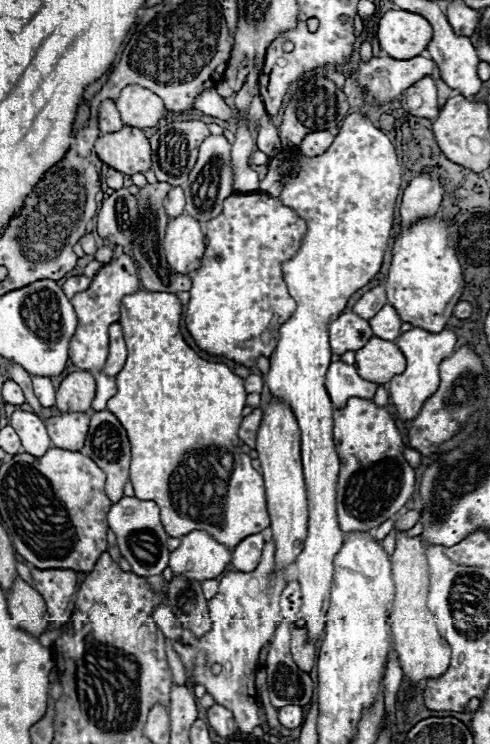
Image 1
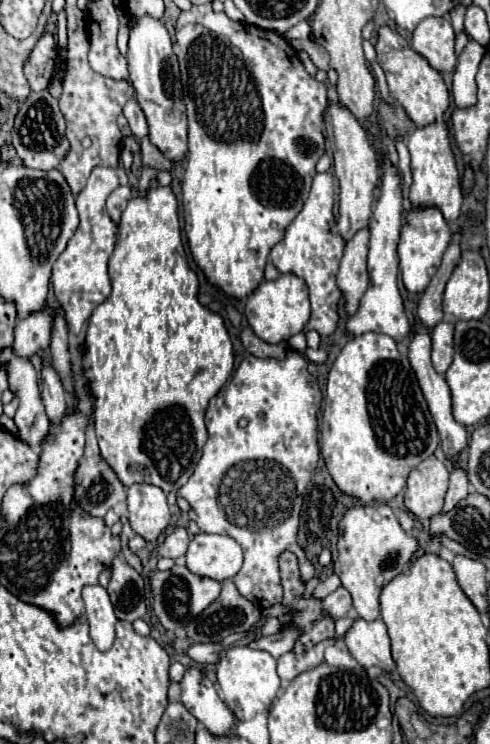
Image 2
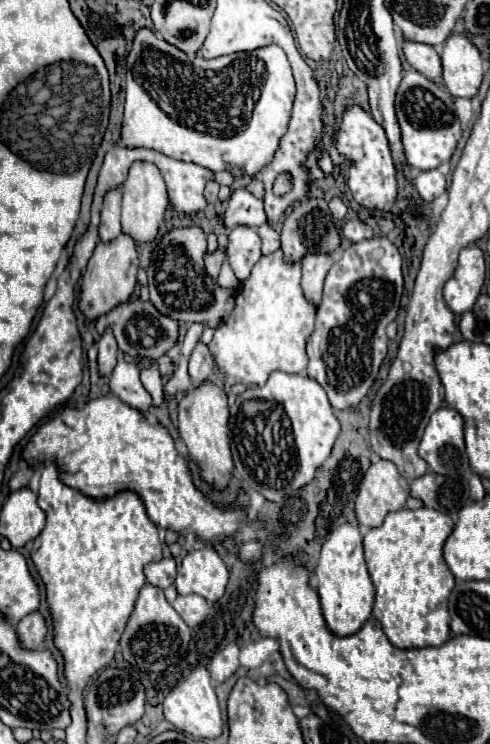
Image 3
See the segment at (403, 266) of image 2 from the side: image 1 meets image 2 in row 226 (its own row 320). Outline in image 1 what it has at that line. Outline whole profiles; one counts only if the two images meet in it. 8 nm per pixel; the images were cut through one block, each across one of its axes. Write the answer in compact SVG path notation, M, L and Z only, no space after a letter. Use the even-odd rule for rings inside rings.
M438 216L420 220L398 236L392 248L386 292L388 302L398 310L404 322L428 332L440 332L446 328L454 304L462 294L462 266L456 258L448 224L444 220Z

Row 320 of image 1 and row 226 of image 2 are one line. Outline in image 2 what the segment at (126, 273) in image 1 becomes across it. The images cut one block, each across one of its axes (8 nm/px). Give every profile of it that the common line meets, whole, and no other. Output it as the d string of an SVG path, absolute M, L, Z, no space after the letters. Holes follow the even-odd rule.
M98 166L92 170L88 184L76 196L76 208L80 212L80 226L74 236L68 240L66 250L52 266L52 286L54 294L64 310L68 328L76 334L82 332L84 320L90 318L94 306L102 304L110 296L110 276L108 276L108 258L116 244L118 226L106 214L108 194L120 186L120 178L128 178L122 168Z

